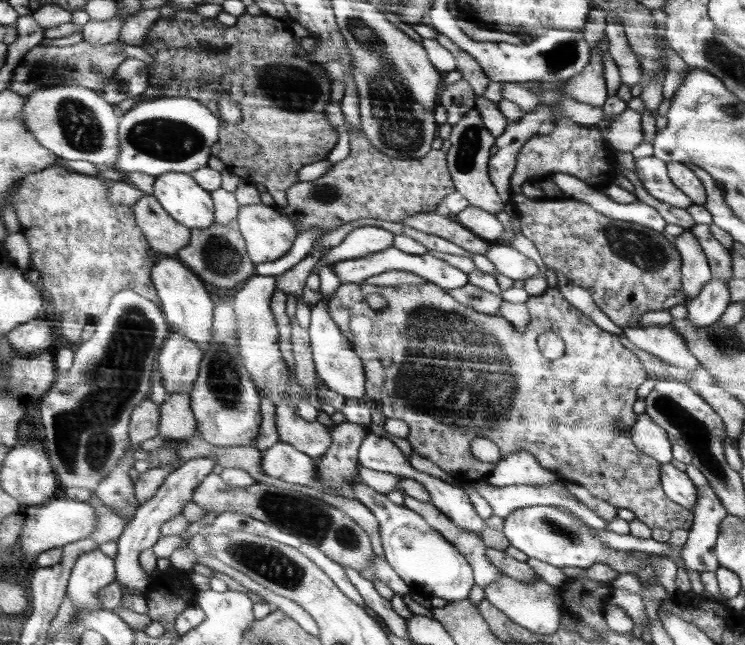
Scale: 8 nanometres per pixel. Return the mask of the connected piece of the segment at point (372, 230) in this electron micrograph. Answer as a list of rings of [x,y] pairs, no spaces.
[[[372,225],[358,227],[350,232],[338,246],[328,250],[312,269],[316,273],[327,264],[336,264],[341,260],[360,258],[382,252],[393,246],[394,235],[384,228]]]

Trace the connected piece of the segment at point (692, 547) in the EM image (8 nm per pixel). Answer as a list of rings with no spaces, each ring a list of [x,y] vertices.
[[[691,462],[683,466],[683,471],[691,477],[692,482],[698,489],[698,499],[696,499],[695,507],[693,508],[694,522],[692,523],[692,528],[689,528],[687,531],[687,541],[683,544],[678,557],[684,561],[687,573],[694,572],[695,570],[700,573],[715,571],[719,567],[719,562],[717,561],[716,553],[713,551],[714,545],[721,529],[721,522],[729,514],[726,512],[724,505],[720,502],[714,490],[710,488],[706,477]]]

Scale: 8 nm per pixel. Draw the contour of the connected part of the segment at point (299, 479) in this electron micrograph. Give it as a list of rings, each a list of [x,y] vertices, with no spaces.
[[[280,440],[263,452],[261,469],[268,476],[284,482],[310,487],[317,484],[315,460]]]

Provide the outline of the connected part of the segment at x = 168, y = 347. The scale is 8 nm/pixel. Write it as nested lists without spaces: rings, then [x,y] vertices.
[[[172,331],[159,354],[159,376],[168,394],[194,390],[199,378],[201,348],[190,337]]]

